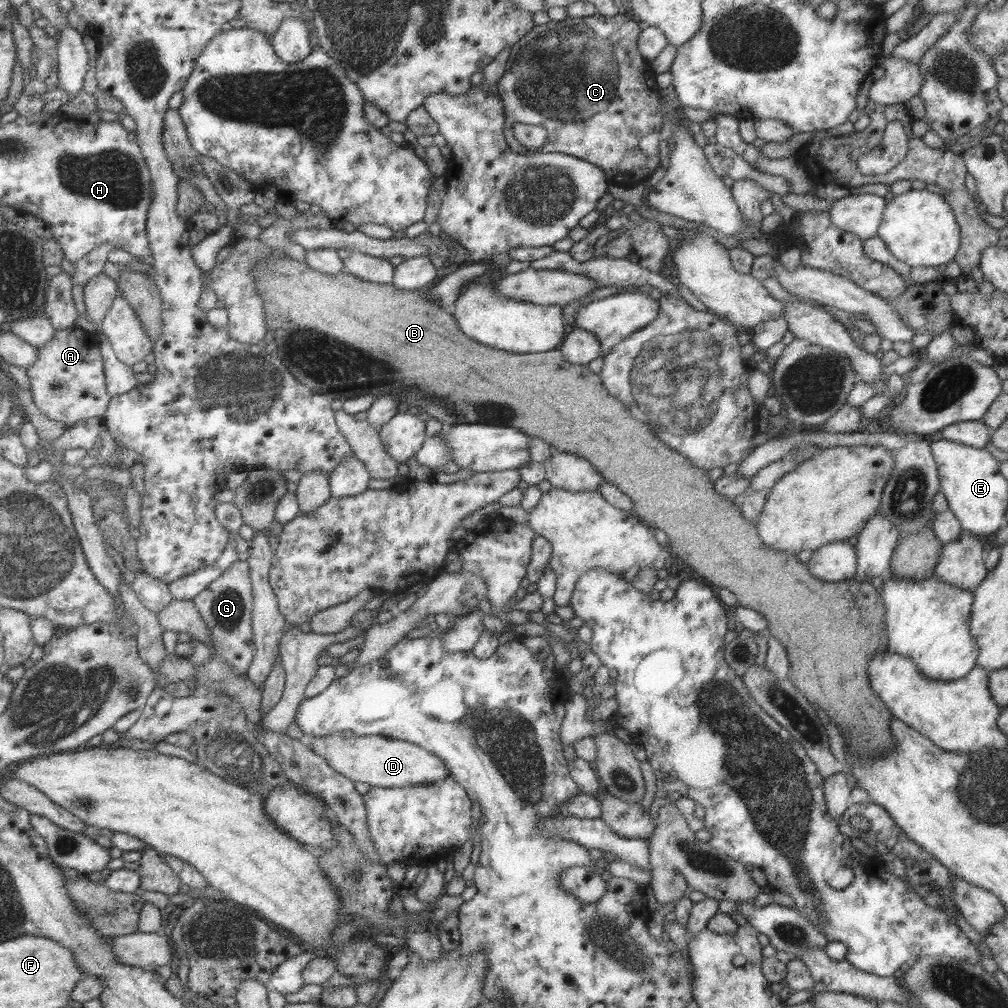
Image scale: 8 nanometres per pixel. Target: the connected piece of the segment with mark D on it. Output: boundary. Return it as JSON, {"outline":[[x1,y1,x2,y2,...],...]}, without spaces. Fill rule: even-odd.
{"outline":[[335,733,308,739,311,749,326,758,337,772,355,782,366,782,371,787,395,788,426,785,449,776,449,769,438,755,406,740,395,740,381,735,345,737]]}

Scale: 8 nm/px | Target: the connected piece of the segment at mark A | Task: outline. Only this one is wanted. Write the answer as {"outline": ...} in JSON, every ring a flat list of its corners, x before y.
{"outline":[[67,327,55,333,53,341,38,347,38,359,28,368,31,389,36,405,50,418,74,425,79,421,105,416,112,396,109,394,104,356,98,340,98,332,80,327]]}

